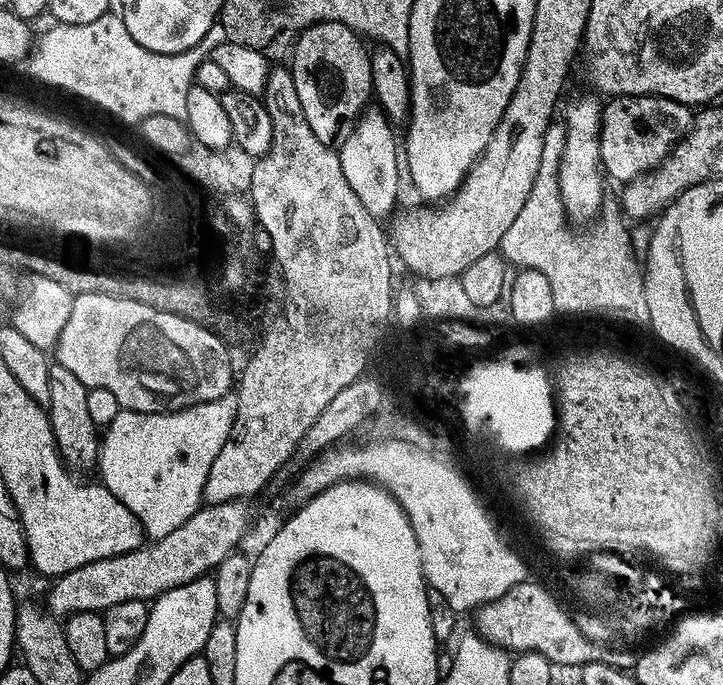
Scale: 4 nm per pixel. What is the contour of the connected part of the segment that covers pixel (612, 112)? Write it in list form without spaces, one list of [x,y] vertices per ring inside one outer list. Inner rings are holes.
[[[614,96],[600,109],[600,167],[610,181],[617,180],[623,186],[645,176],[671,154],[673,148],[688,135],[694,112],[689,105],[679,104],[665,96]]]

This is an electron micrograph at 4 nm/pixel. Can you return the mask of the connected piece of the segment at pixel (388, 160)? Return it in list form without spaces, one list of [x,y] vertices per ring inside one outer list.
[[[372,106],[365,109],[363,115],[356,122],[356,129],[344,139],[339,145],[340,161],[342,162],[342,174],[346,174],[346,182],[356,191],[362,206],[371,216],[384,218],[391,208],[397,207],[395,195],[397,193],[397,167],[398,159],[398,136],[394,134],[395,129],[388,117],[384,115],[379,107]]]

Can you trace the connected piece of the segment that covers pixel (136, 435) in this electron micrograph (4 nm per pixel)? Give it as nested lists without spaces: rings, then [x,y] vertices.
[[[226,395],[220,400],[202,402],[189,408],[182,408],[178,412],[129,412],[127,410],[121,410],[118,418],[114,418],[114,422],[106,425],[106,431],[102,436],[101,452],[98,461],[98,469],[100,468],[99,479],[136,515],[138,522],[144,528],[145,537],[151,538],[152,540],[166,538],[166,534],[170,534],[170,530],[178,530],[178,526],[182,526],[182,522],[190,519],[202,507],[204,487],[206,486],[207,475],[210,474],[210,466],[213,465],[214,460],[218,457],[218,452],[222,450],[223,444],[227,442],[227,438],[231,434],[232,423],[235,420],[235,412],[235,399],[231,395]]]

